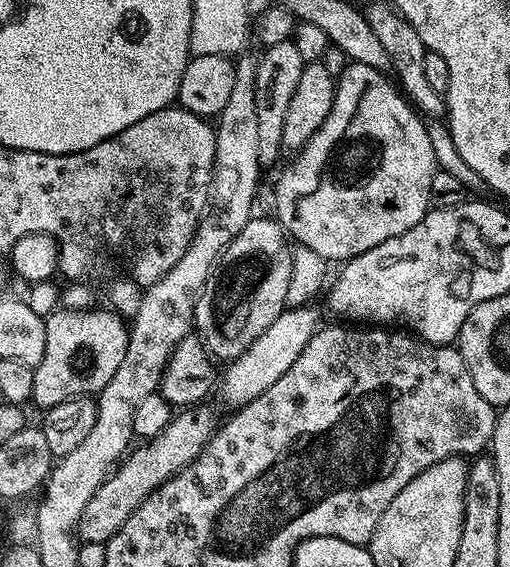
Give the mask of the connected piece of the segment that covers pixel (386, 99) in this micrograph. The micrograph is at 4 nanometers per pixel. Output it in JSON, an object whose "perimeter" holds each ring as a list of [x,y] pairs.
{"perimeter":[[[350,61],[342,73],[335,78],[337,91],[335,100],[331,104],[331,112],[327,112],[327,120],[323,120],[321,127],[305,141],[300,150],[292,155],[293,163],[277,178],[277,187],[273,190],[273,206],[277,209],[275,220],[285,229],[286,235],[297,246],[306,246],[311,248],[311,252],[319,252],[319,256],[323,256],[326,263],[344,264],[363,252],[371,252],[371,248],[383,244],[383,240],[391,240],[403,232],[407,232],[407,228],[415,228],[415,224],[419,224],[419,220],[423,220],[423,216],[431,209],[429,201],[431,180],[435,176],[438,166],[431,148],[430,137],[427,136],[427,128],[422,115],[414,109],[409,98],[392,81],[390,81],[391,83],[389,81],[390,79],[386,75],[379,73],[375,68],[362,62]]]}

